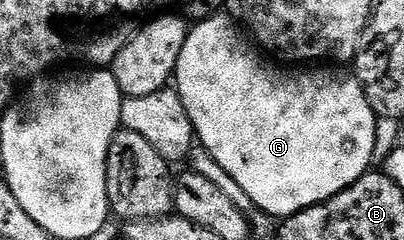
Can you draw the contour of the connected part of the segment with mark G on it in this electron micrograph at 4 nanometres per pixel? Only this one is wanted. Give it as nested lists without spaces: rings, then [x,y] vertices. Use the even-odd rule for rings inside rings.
[[[209,16],[202,24],[193,24],[189,30],[187,42],[183,42],[183,54],[179,54],[179,62],[175,73],[175,91],[181,97],[183,106],[193,123],[193,130],[200,147],[206,148],[210,154],[239,182],[239,186],[249,195],[250,201],[258,204],[265,212],[270,212],[273,216],[288,218],[301,212],[305,208],[310,208],[316,204],[322,204],[325,200],[330,200],[332,196],[350,188],[359,177],[370,171],[373,164],[373,151],[375,150],[375,130],[379,119],[367,94],[365,87],[361,85],[360,79],[349,72],[340,72],[337,66],[297,66],[292,72],[289,68],[276,68],[273,64],[268,64],[261,55],[262,49],[247,35],[246,29],[240,23],[236,24],[229,16]]]

